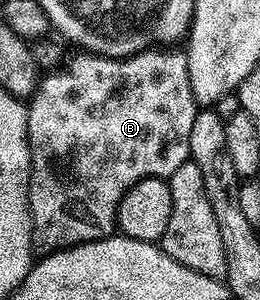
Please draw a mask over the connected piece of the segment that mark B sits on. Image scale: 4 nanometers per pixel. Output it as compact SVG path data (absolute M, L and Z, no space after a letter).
M152 47L145 50L143 53L138 53L132 57L96 57L94 53L86 51L80 52L80 57L75 57L66 62L65 67L60 68L58 71L51 71L40 80L36 86L34 93L29 99L27 105L27 146L29 147L29 155L31 156L31 170L29 171L29 207L31 208L31 247L36 254L46 255L48 253L55 253L58 249L68 249L74 245L81 243L89 243L97 239L105 239L112 236L117 229L117 211L119 210L119 200L125 195L125 191L129 187L133 187L133 183L137 183L142 177L161 177L170 179L173 171L177 171L177 167L181 167L181 163L185 163L190 158L190 136L192 134L193 121L197 112L195 103L195 96L193 95L193 87L189 83L189 67L187 66L186 52L179 51L179 53L171 53L175 51L164 51L159 47Z

